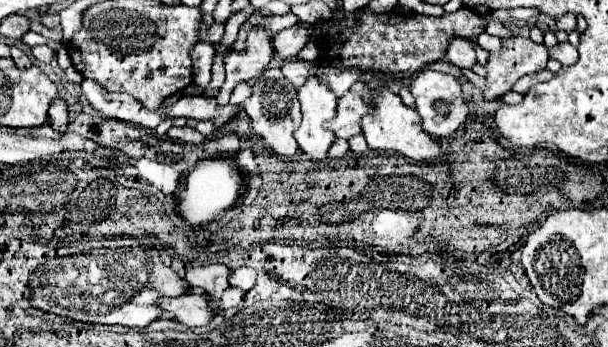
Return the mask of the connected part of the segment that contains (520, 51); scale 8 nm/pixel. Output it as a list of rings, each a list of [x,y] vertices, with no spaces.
[[[520,36],[504,40],[502,52],[490,54],[488,58],[484,96],[488,96],[488,100],[500,98],[520,76],[544,70],[548,58],[550,56],[544,44],[536,44]]]

